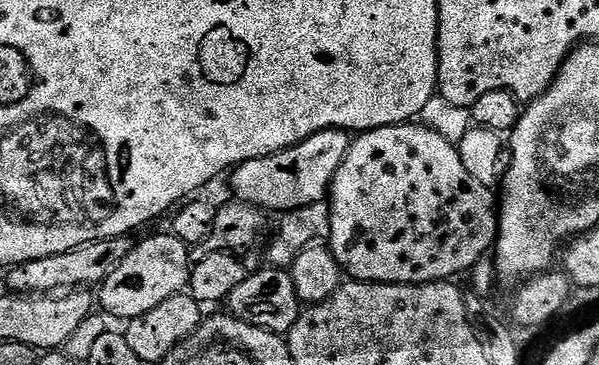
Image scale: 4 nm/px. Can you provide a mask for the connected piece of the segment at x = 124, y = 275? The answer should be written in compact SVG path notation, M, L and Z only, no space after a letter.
M174 234L167 236L147 236L136 243L130 254L109 274L97 292L97 300L103 303L102 311L108 317L120 316L123 322L149 314L153 306L161 306L165 298L180 295L188 287L193 267L188 245L182 244Z

